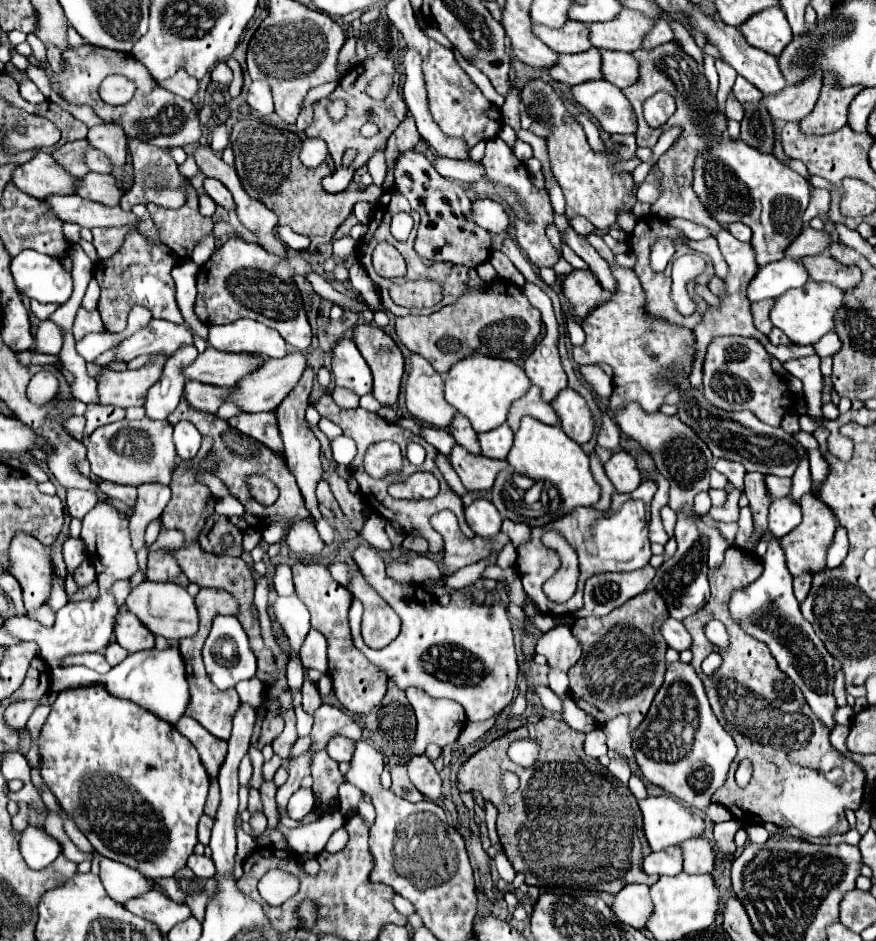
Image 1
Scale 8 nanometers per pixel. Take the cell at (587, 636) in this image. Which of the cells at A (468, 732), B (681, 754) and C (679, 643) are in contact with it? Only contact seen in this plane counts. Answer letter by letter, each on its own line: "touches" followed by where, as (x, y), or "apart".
A: apart
B: touches (652, 700)
C: touches (662, 634)

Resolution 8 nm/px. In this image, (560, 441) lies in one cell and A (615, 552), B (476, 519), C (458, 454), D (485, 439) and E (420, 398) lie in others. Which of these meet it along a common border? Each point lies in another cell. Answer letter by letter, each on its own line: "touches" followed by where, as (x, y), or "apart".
A: touches (567, 513)
B: touches (496, 508)
C: touches (497, 473)
D: touches (511, 445)
E: apart

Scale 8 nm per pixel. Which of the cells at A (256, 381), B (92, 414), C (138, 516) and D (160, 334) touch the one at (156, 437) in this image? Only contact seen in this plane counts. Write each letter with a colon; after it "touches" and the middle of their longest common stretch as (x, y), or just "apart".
A: apart
B: touches (102, 426)
C: touches (154, 483)
D: apart

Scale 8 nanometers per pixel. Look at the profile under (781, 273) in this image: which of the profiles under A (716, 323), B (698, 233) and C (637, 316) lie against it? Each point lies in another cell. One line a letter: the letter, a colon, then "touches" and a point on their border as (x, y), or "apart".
A: touches (748, 284)
B: apart
C: apart

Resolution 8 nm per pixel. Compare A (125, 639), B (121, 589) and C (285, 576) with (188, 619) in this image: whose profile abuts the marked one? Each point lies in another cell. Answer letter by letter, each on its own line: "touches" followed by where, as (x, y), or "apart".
A: touches (139, 620)
B: touches (125, 598)
C: apart

